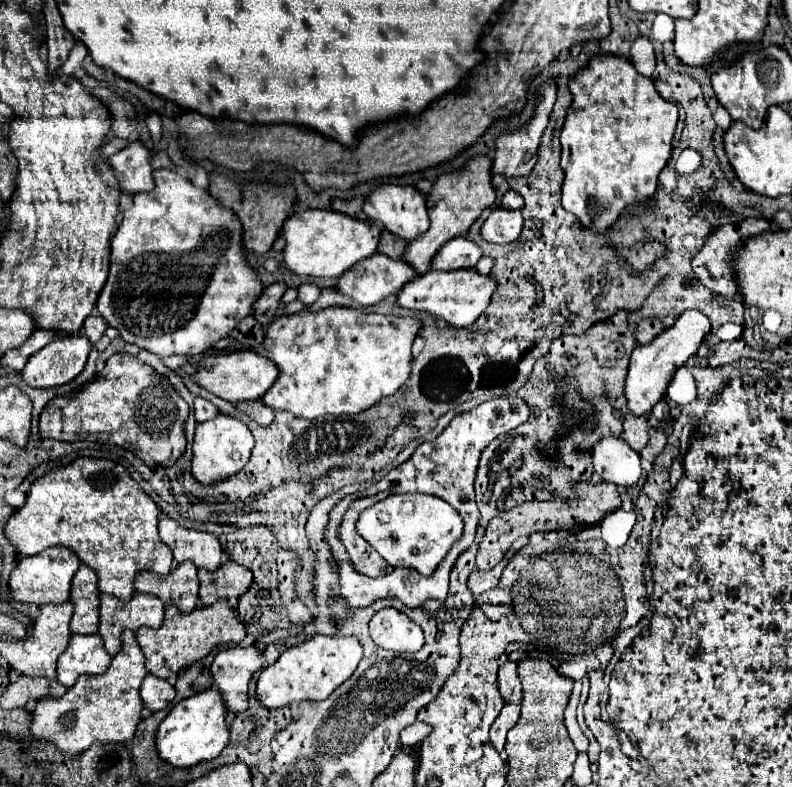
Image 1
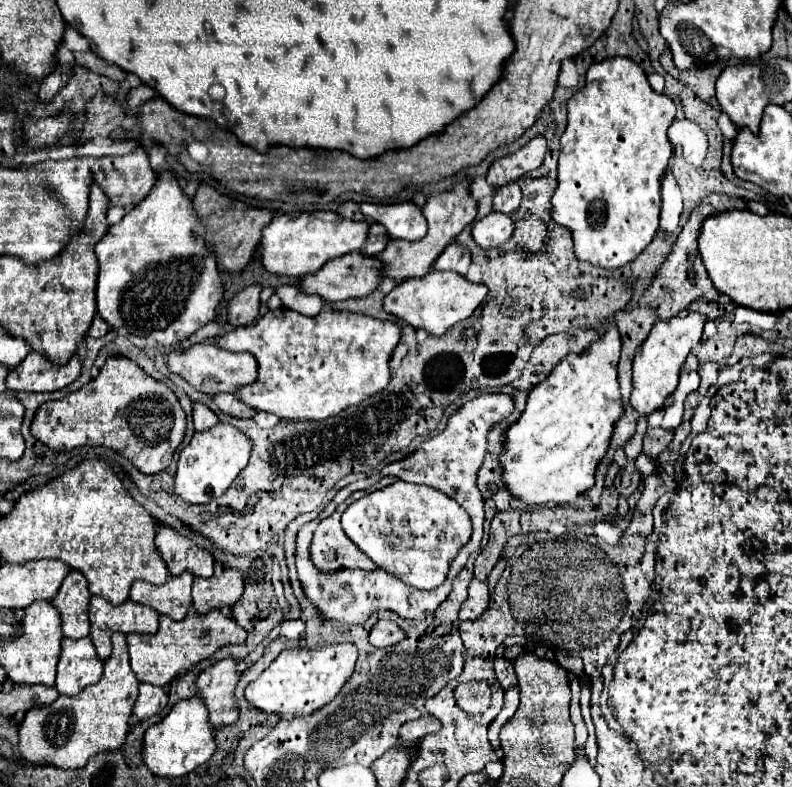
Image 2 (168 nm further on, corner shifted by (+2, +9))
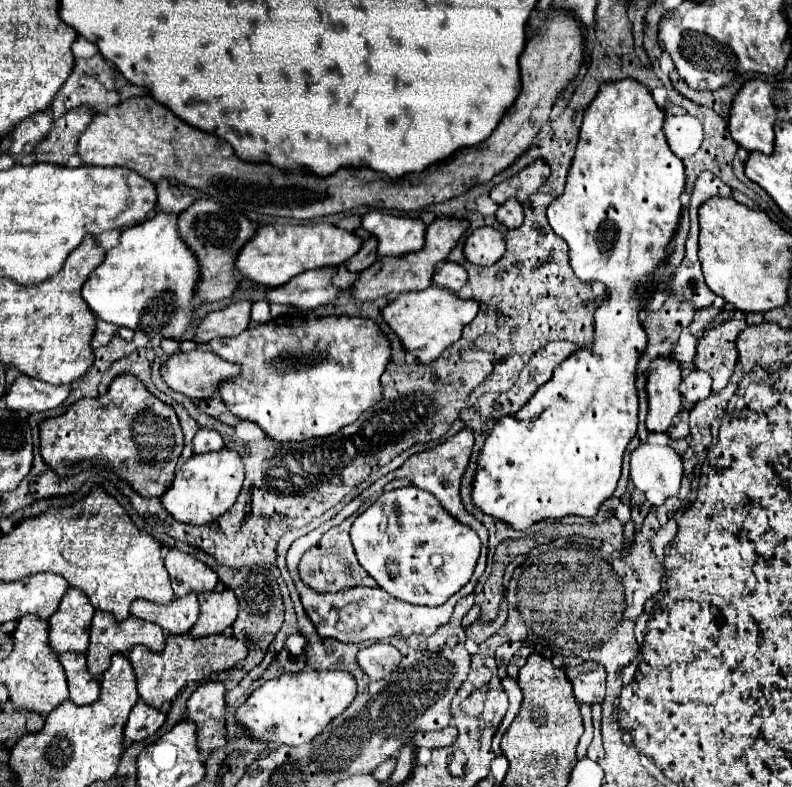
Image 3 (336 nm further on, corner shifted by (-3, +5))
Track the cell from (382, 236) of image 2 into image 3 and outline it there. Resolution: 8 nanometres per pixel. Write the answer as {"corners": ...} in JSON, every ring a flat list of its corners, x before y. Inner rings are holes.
{"corners":[[371,236,369,240,363,242,361,250,359,250,351,260,345,262,345,266,347,266,349,272,359,274,359,272,363,272,365,268,369,268,375,260,377,260,377,240]]}

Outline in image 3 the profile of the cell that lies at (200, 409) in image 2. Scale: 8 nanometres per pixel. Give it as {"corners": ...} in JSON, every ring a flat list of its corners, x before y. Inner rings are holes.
{"corners":[[199,430,193,438,193,454,205,454,205,452,217,452,225,448,223,438,215,430]]}

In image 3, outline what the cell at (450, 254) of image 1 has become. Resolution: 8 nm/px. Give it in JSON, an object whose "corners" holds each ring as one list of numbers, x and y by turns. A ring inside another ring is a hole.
{"corners":[[443,262,433,276,433,284,441,286,449,292,459,292,465,282,467,282,467,272,463,266,459,266,455,262]]}

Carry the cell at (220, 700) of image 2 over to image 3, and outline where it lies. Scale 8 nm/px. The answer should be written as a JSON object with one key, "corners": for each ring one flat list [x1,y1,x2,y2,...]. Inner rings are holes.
{"corners":[[205,682,201,684,193,696,187,700,187,714,185,720,197,726,197,748,199,752,213,752,227,744,225,738,225,686,221,682]]}

